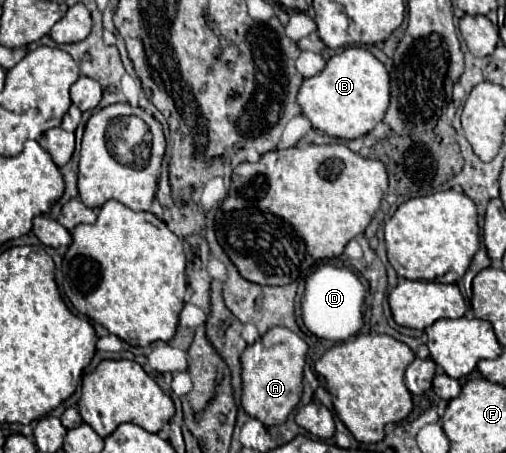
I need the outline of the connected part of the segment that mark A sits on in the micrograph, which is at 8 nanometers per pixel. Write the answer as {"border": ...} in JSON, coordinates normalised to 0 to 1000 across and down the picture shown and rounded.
{"border":[[[538,722],[506,757],[490,762],[478,797],[478,898],[490,916],[518,929],[526,943],[553,938],[569,925],[597,876],[601,859],[601,792],[609,762],[565,722]]]}

